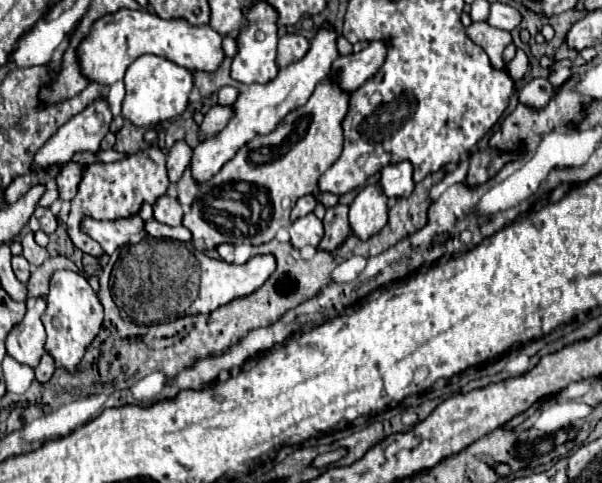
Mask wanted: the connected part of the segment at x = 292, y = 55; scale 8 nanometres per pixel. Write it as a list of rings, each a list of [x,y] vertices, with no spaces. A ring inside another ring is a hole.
[[[285,34],[279,38],[279,52],[277,52],[277,68],[289,66],[289,62],[297,62],[309,50],[309,40],[301,34]]]

